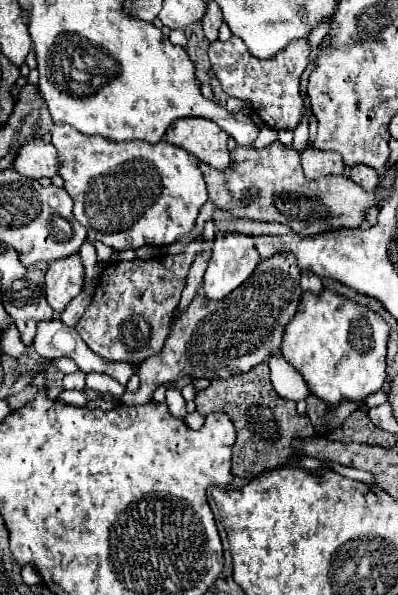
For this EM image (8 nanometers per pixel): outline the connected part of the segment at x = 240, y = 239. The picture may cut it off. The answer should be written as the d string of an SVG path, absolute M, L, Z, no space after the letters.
M217 232L215 242L213 242L213 254L211 254L205 278L203 278L205 298L209 298L209 300L225 298L229 292L233 292L237 286L241 286L241 282L245 282L245 278L249 278L249 274L257 268L259 260L261 260L261 256L255 248L255 242L249 238L249 234Z

